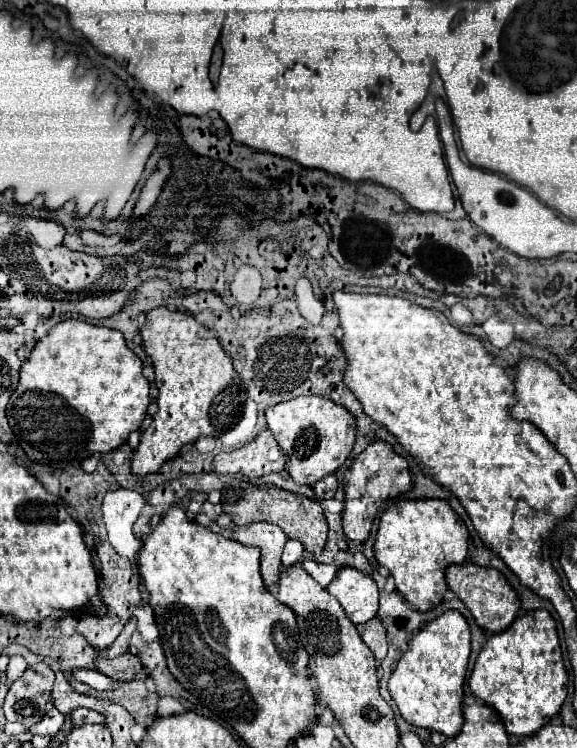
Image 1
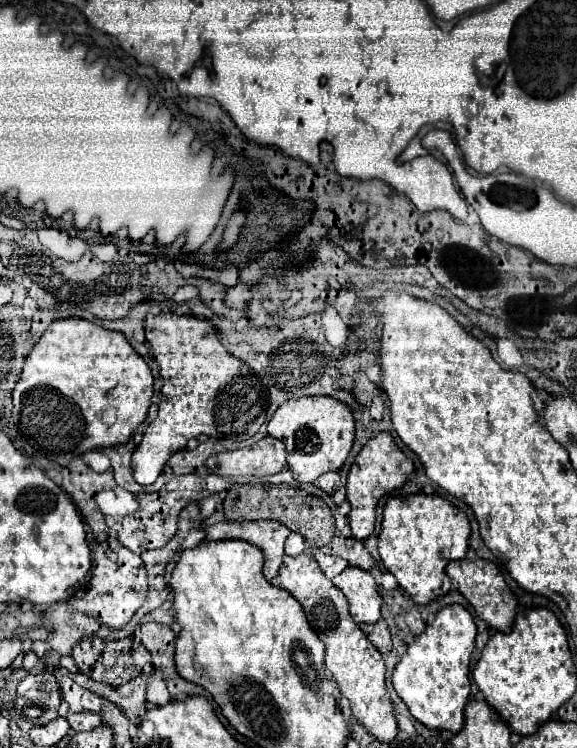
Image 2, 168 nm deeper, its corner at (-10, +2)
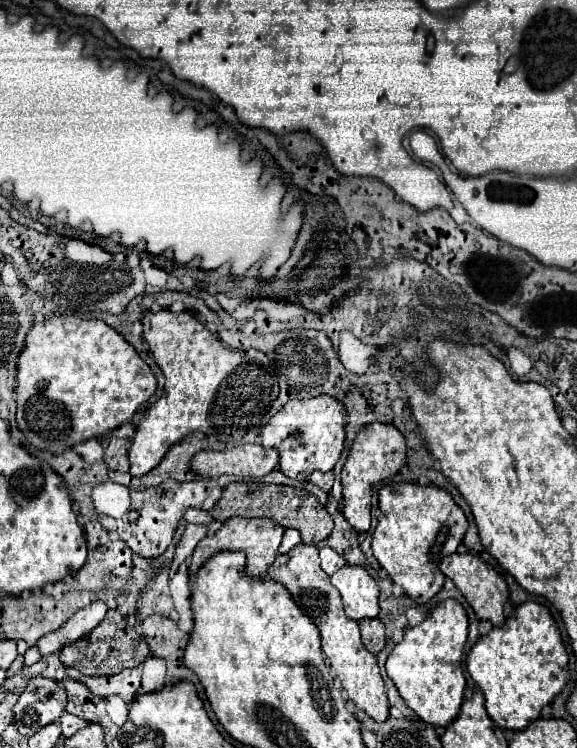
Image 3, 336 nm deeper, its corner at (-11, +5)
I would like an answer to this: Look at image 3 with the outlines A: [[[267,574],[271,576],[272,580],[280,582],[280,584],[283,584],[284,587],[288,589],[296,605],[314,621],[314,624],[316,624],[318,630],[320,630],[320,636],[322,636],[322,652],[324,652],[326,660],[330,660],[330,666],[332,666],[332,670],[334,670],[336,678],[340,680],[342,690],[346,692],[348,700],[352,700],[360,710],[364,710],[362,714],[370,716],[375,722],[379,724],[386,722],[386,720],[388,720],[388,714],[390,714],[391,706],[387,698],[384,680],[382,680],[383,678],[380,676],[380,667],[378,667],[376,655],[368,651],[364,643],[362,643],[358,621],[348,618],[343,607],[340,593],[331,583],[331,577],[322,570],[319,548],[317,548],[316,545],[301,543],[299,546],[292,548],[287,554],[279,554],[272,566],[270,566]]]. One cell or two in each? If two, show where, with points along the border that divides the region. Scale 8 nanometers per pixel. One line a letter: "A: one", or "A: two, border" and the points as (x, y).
A: one

